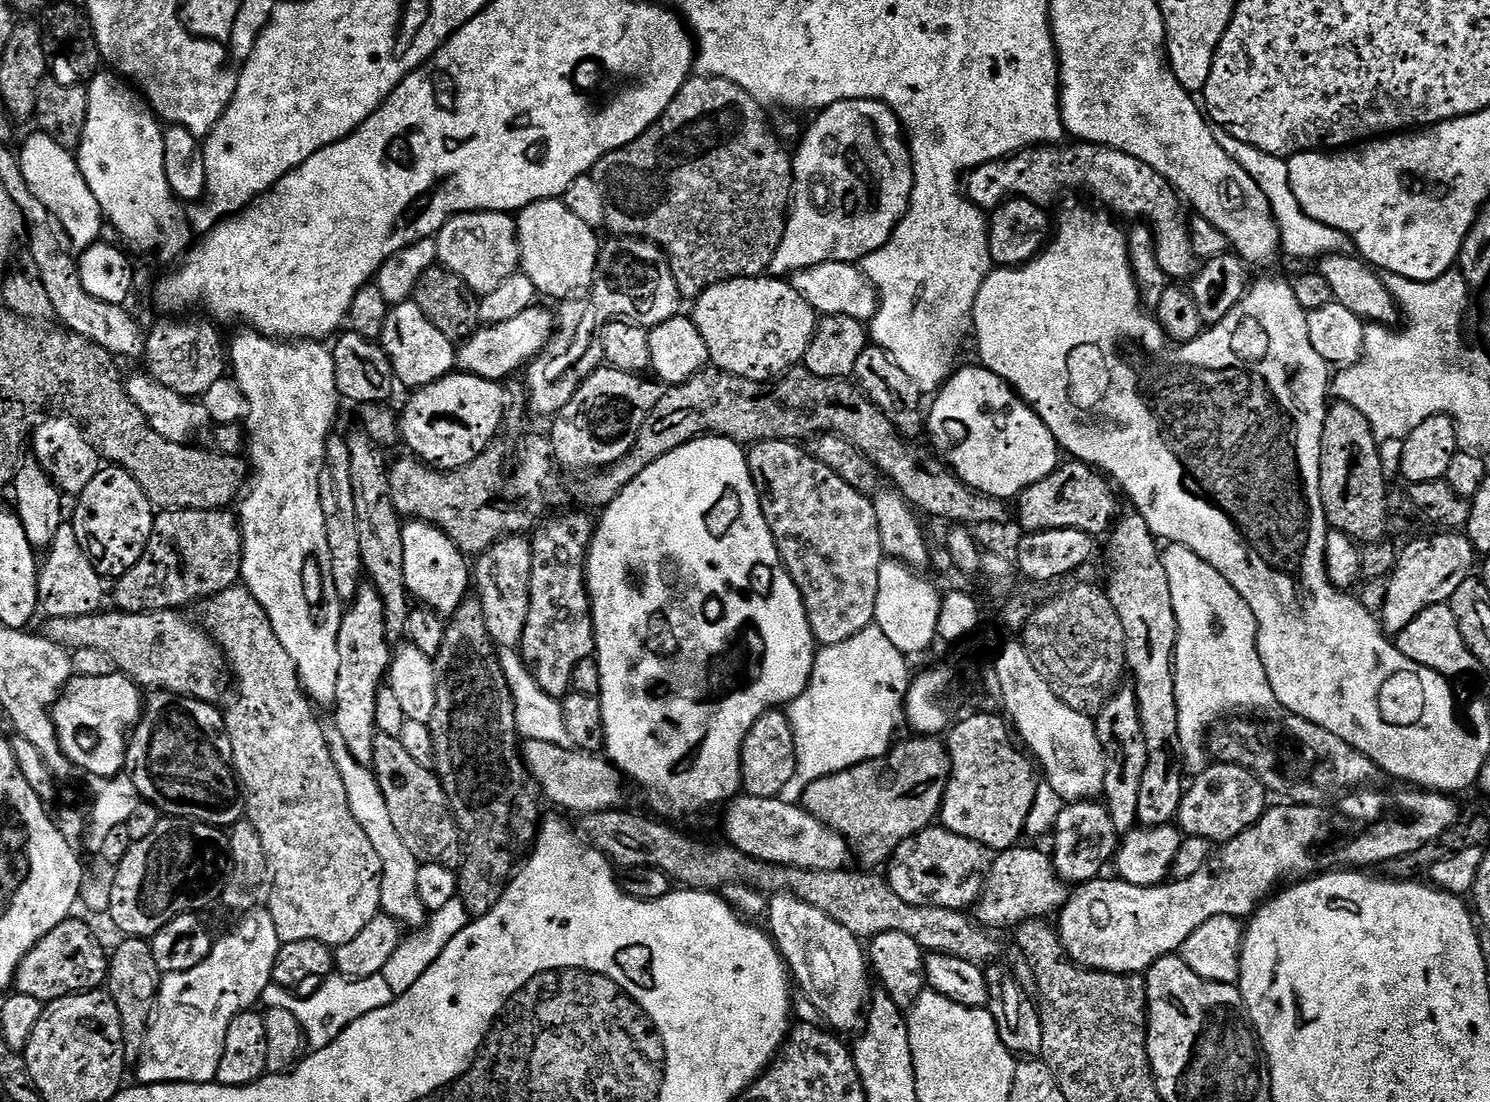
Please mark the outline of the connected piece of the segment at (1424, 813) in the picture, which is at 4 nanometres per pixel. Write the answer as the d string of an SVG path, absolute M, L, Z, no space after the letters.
M1360 790L1355 794L1345 795L1348 797L1341 802L1340 808L1320 808L1319 803L1295 802L1283 802L1277 808L1269 807L1257 824L1238 834L1238 838L1223 841L1206 862L1206 866L1202 866L1198 874L1190 874L1190 878L1185 880L1172 880L1149 888L1127 884L1119 878L1097 878L1079 885L1058 913L1060 941L1068 951L1068 958L1082 968L1095 968L1097 972L1147 973L1158 957L1179 953L1186 938L1190 938L1190 934L1194 934L1194 930L1198 930L1202 922L1210 922L1210 918L1215 916L1251 917L1281 885L1297 878L1311 878L1325 870L1336 870L1341 866L1387 865L1406 854L1414 854L1414 850L1426 846L1426 842L1446 834L1446 830L1450 830L1450 826L1454 826L1454 822L1462 815L1462 807L1456 801L1459 799L1447 792L1372 791L1376 790Z

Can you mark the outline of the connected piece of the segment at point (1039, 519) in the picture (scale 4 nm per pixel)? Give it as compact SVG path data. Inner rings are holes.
M1065 461L1017 497L1018 516L1024 528L1022 530L1029 533L1046 529L1078 528L1093 536L1105 535L1119 513L1118 502L1111 487L1113 485L1107 477L1091 465L1080 461Z

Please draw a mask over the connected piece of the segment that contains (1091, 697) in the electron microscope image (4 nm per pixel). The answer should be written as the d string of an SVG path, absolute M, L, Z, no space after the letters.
M1078 584L1062 591L1053 600L1033 611L1022 629L1022 643L1038 674L1045 678L1050 690L1058 695L1072 710L1095 717L1104 708L1106 702L1119 691L1126 674L1125 650L1118 645L1124 631L1118 612L1114 608L1107 591L1100 585Z

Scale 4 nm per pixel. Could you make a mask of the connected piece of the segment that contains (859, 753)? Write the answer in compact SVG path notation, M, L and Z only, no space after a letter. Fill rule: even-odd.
M875 626L854 634L854 638L846 638L846 642L830 644L817 651L814 670L806 690L786 708L794 734L796 765L794 778L782 786L779 799L787 804L800 804L804 799L804 791L818 782L818 778L826 778L867 760L879 760L887 754L894 743L892 735L896 732L896 719L901 719L904 696L908 692L908 664L909 657L900 652L898 646L894 646L890 638L886 638L886 634L882 634L882 630Z

